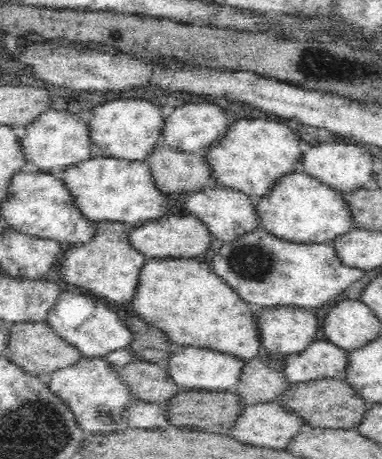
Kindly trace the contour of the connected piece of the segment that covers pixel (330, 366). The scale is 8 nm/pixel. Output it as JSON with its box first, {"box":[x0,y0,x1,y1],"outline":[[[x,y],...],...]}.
{"box":[282,340,345,383],"outline":[[[328,340],[308,343],[304,351],[284,355],[282,374],[288,383],[302,383],[312,379],[336,378],[344,380],[345,349]]]}

